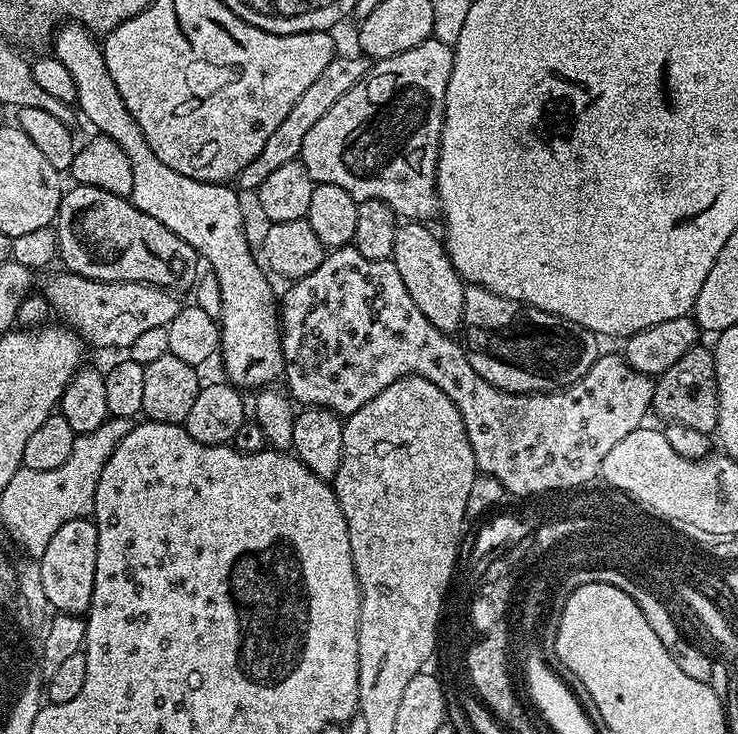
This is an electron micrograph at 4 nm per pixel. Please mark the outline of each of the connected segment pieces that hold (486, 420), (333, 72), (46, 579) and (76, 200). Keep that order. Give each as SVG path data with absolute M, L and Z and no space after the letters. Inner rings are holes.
M351 246L338 248L325 255L322 266L318 266L314 274L306 274L287 287L288 293L282 296L280 344L284 348L283 379L288 380L287 391L297 405L328 408L337 416L347 418L366 406L370 398L382 394L386 386L394 386L394 382L407 376L426 378L434 382L434 386L454 402L458 414L462 414L477 469L483 475L498 478L509 497L536 496L539 492L548 494L553 487L576 490L597 479L606 454L610 454L626 434L641 428L645 423L644 415L649 415L653 377L631 368L623 355L616 353L615 356L608 351L596 359L582 379L568 388L517 394L494 387L472 369L467 351L459 343L456 345L451 335L438 330L438 326L430 326L426 314L414 306L414 298L410 298L402 283L402 274L398 274L398 266L394 266L391 260L362 258L362 254ZM518 430L552 430L552 434L540 434L554 438L552 456L542 454L540 450L536 450L534 456L534 450L528 446L532 446L532 438L538 434L522 434Z
M337 54L332 57L330 66L326 66L326 70L322 70L322 74L318 74L318 79L308 87L306 94L302 94L302 98L298 98L298 102L294 102L290 114L286 114L286 118L279 124L278 130L274 130L274 134L270 134L266 146L262 146L262 154L258 154L258 158L254 158L254 162L250 162L250 166L246 166L240 171L238 184L241 189L256 191L262 186L262 182L266 182L266 178L270 178L270 174L274 174L274 170L279 170L282 166L286 166L286 162L299 157L302 142L305 141L306 134L313 129L314 122L318 122L318 118L322 118L322 114L326 114L326 110L330 110L330 106L334 106L334 102L338 102L338 98L342 98L342 94L346 94L346 90L350 90L350 86L362 82L362 78L367 74L370 67L369 61L363 55L355 55Z
M88 518L71 520L66 522L66 526L58 526L58 534L50 538L46 550L38 558L43 589L57 613L68 612L72 616L79 616L92 607L97 546L95 523Z
M73 183L72 189L65 191L60 197L60 208L56 212L54 221L54 231L56 234L56 254L59 263L64 263L63 267L67 271L85 276L91 280L101 280L111 284L125 284L134 282L135 284L149 284L155 288L176 288L191 289L197 283L196 264L198 257L196 251L174 230L166 230L158 218L150 218L150 214L142 214L132 205L131 199L115 196L115 191L98 184L78 184Z

